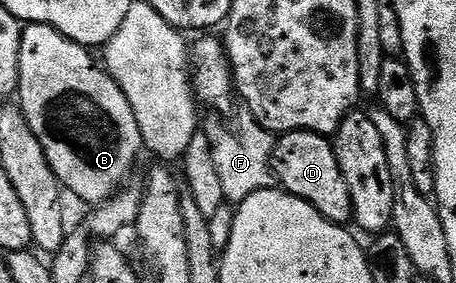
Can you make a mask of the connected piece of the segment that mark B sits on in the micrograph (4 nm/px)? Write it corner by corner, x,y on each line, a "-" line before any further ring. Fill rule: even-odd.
25,25
20,35
20,55
18,56
18,68
20,69
18,105
22,113
26,116
26,120
34,132
34,136
38,136
38,144
42,144
42,148
46,152
46,160
50,164
52,171
55,172
61,187
67,193
69,190
70,193
77,194
84,202
99,204
108,201
109,198
113,198
127,183
124,181
131,176
132,165
135,164
136,157
142,154
144,150
144,141
142,140
142,132
138,128
138,120
134,120
134,108
130,108
130,100
126,100
122,88
118,88
118,84
108,75
107,69
101,68
98,62
98,67
96,67
95,60
88,54
91,53
85,47
70,41
66,36
62,36
52,26

